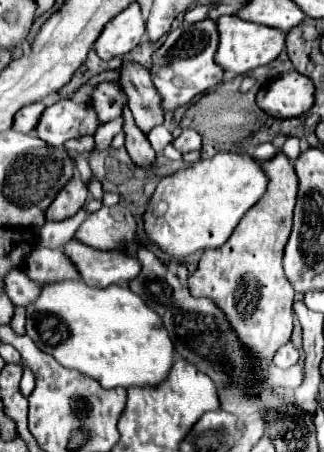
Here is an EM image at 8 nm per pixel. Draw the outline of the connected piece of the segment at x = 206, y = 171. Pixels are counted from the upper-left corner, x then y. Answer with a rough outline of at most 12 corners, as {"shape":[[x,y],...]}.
{"shape":[[221,151],[163,177],[143,213],[183,259],[221,247],[263,197],[249,155]]}

